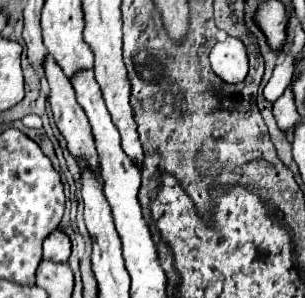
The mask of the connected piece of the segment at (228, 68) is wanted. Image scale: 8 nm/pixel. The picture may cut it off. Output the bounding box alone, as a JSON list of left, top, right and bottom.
[210,36,248,84]

